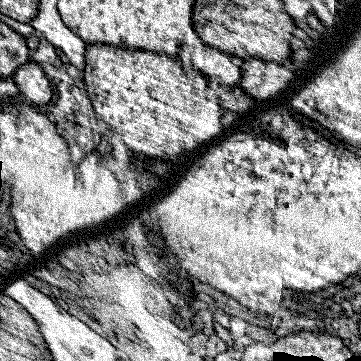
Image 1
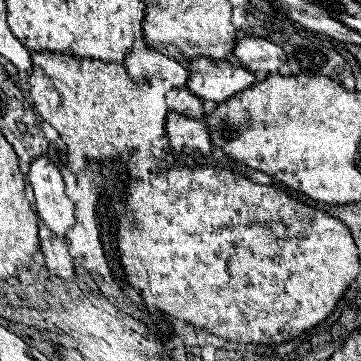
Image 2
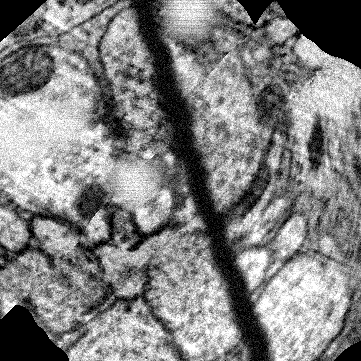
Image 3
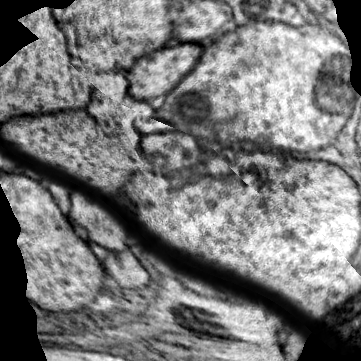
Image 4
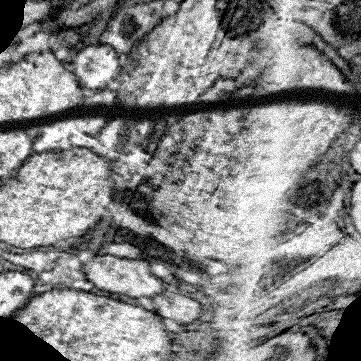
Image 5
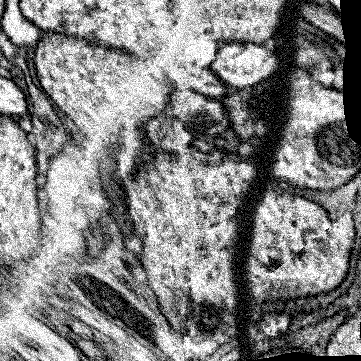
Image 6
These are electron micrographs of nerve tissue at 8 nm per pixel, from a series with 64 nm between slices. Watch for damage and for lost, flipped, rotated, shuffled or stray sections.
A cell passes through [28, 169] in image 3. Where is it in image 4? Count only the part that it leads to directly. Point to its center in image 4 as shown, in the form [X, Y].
[267, 81]

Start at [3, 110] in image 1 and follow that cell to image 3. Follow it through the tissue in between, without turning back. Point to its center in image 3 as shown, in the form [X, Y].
[299, 312]

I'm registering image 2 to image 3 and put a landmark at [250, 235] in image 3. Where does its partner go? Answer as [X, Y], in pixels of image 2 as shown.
[77, 231]

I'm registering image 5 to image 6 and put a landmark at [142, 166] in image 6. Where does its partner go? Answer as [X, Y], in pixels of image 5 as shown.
[142, 213]

